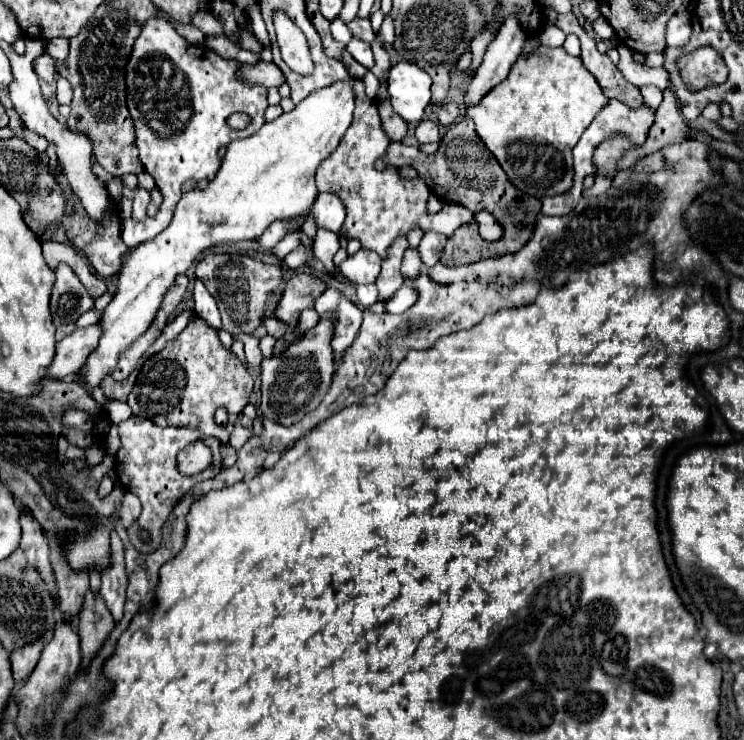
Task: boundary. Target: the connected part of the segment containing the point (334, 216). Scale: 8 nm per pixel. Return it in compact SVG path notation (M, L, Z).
M320 193L318 199L314 201L312 213L314 213L314 219L316 219L318 227L330 229L334 233L340 231L340 227L344 223L344 217L346 217L344 203L334 193Z

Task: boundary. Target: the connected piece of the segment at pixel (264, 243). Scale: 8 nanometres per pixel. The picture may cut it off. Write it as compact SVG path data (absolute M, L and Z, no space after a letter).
M274 221L256 241L258 241L258 245L260 245L260 249L272 249L284 235L286 235L286 225L288 225L288 221Z

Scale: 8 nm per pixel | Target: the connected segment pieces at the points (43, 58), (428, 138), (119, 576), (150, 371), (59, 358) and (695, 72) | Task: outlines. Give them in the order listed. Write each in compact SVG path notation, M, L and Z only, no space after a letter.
M44 53L44 55L40 55L40 57L36 59L36 73L38 73L38 77L42 77L46 83L54 83L54 81L56 81L56 77L58 77L56 65L54 65L54 59L52 59L48 53Z
M422 121L418 127L416 127L416 139L420 143L438 143L440 141L440 127L438 123L434 121Z
M112 531L112 565L102 573L100 597L108 605L108 611L114 617L114 623L120 623L124 615L128 577L124 573L124 547L116 531Z
M192 315L186 329L176 339L168 341L162 351L154 353L144 361L136 377L134 389L130 391L128 405L132 407L132 413L136 417L144 417L154 425L198 429L210 437L218 437L222 443L228 443L230 433L224 427L218 427L214 423L214 411L218 407L226 407L228 413L240 413L246 407L250 393L252 393L252 377L248 369L242 365L242 361L236 355L224 349L224 345L218 339L218 333L204 319L200 319L198 315Z
M90 325L86 329L76 329L56 345L56 357L48 367L48 377L70 379L82 367L92 349L96 349L100 339L100 325Z
M700 47L692 53L684 53L680 59L676 59L676 67L686 83L686 89L690 91L722 85L728 77L722 57L712 47Z

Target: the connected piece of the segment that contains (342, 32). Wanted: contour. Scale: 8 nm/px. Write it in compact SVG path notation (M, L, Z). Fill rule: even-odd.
M336 19L336 21L330 23L330 33L332 33L332 37L334 37L336 41L340 41L340 43L344 43L344 45L352 39L352 33L348 31L346 23L340 21L340 19Z

